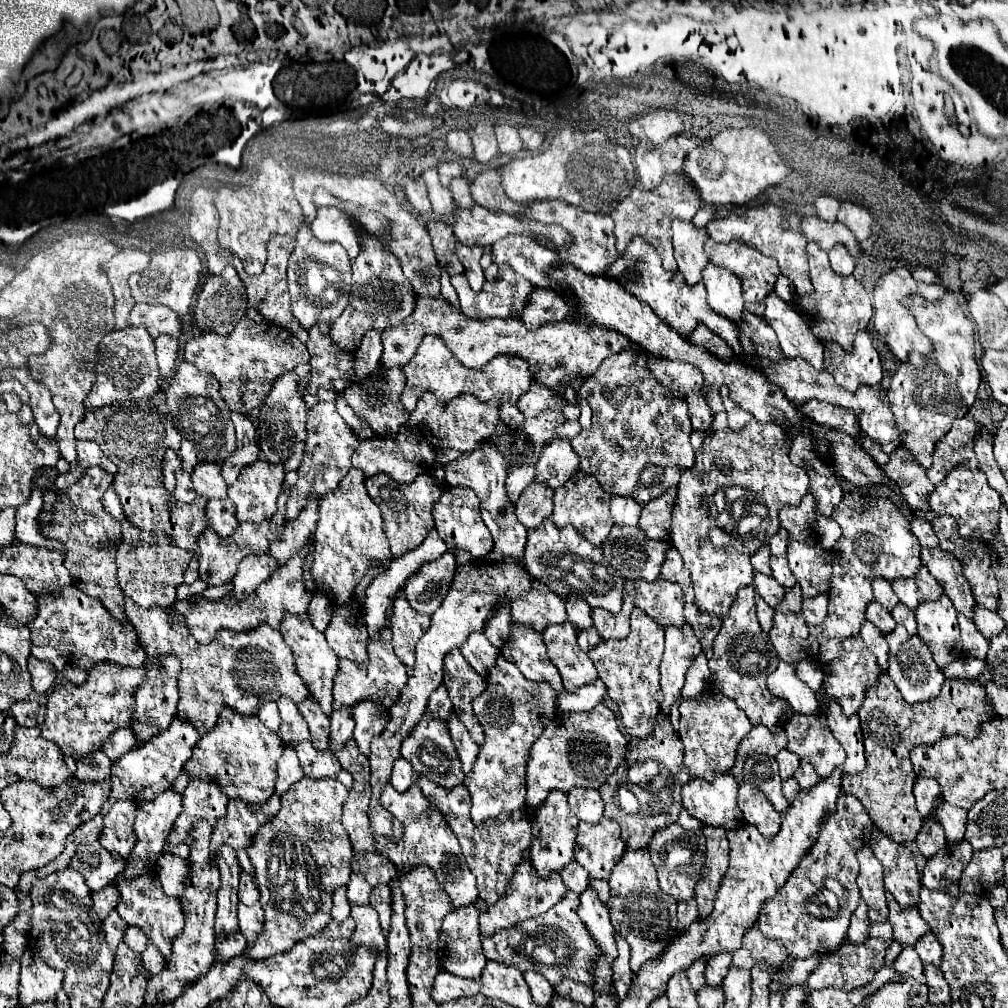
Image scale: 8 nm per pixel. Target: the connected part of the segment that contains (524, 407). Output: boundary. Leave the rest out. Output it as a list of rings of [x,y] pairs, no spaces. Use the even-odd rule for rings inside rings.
[[[531,384],[529,392],[521,396],[517,406],[525,414],[521,430],[525,430],[529,438],[537,442],[537,454],[533,454],[537,460],[541,448],[555,436],[555,428],[565,422],[561,414],[561,402],[557,402],[557,398],[553,398],[553,394],[549,394],[549,390],[543,386]]]

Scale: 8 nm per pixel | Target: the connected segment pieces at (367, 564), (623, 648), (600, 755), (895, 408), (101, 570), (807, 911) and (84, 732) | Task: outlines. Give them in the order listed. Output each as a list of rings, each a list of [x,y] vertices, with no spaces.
[[[351,468],[349,474],[339,482],[339,486],[335,490],[329,490],[319,500],[319,522],[313,536],[313,580],[317,582],[317,586],[329,588],[329,598],[339,606],[351,604],[359,608],[365,600],[365,588],[377,576],[377,570],[373,570],[371,560],[385,562],[385,566],[389,566],[389,562],[393,560],[389,542],[383,532],[381,510],[375,502],[371,502],[365,488],[365,474],[359,468]]]
[[[633,608],[631,632],[623,640],[603,640],[599,646],[589,650],[589,658],[595,664],[599,678],[605,682],[609,698],[621,710],[621,722],[631,738],[647,738],[661,712],[661,686],[659,686],[659,662],[663,654],[663,628],[653,622],[643,610]]]
[[[597,704],[591,712],[561,714],[551,722],[531,748],[527,762],[527,806],[539,808],[553,788],[569,792],[577,786],[599,788],[607,776],[621,766],[627,740],[617,730],[613,712],[605,704]]]
[[[947,290],[947,296],[941,302],[909,298],[907,304],[909,310],[913,310],[913,316],[917,318],[921,332],[925,332],[925,336],[933,342],[935,350],[923,360],[911,360],[913,366],[901,370],[901,378],[897,378],[895,372],[887,388],[887,398],[899,428],[901,446],[913,454],[921,468],[929,468],[937,438],[941,438],[941,434],[949,430],[955,418],[967,414],[967,410],[977,400],[981,372],[975,362],[973,324],[963,314],[955,292]]]
[[[89,466],[71,488],[57,496],[55,504],[41,508],[37,522],[45,538],[65,544],[65,568],[71,572],[73,584],[87,596],[99,598],[99,602],[113,614],[113,618],[123,620],[125,598],[117,586],[117,550],[97,550],[97,542],[107,542],[109,538],[117,538],[117,544],[121,544],[121,522],[109,516],[101,504],[101,496],[111,486],[111,482],[113,476],[107,470],[99,466]]]
[[[841,794],[837,800],[837,814],[827,816],[817,842],[807,850],[799,866],[787,878],[785,888],[781,886],[773,898],[763,902],[757,918],[759,930],[767,938],[783,942],[787,952],[797,958],[807,958],[821,948],[835,950],[841,946],[849,918],[861,898],[855,882],[859,870],[855,854],[869,842],[871,830],[873,822],[865,814],[861,802],[855,796]]]
[[[99,662],[89,670],[87,680],[79,686],[71,682],[55,684],[47,696],[47,714],[41,724],[41,734],[55,742],[61,752],[73,758],[83,758],[101,748],[101,742],[111,736],[113,730],[129,728],[133,712],[133,690],[145,680],[145,668],[123,668],[111,662]]]

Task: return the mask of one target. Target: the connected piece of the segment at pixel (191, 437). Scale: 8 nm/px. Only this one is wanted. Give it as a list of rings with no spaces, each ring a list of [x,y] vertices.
[[[181,362],[165,388],[165,402],[171,412],[175,430],[181,434],[179,460],[181,466],[191,472],[201,460],[209,458],[227,458],[235,446],[235,430],[231,424],[231,410],[219,394],[219,382],[209,372],[197,370],[189,362]]]

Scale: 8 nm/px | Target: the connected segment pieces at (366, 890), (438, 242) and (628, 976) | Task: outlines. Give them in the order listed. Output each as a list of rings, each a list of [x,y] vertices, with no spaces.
[[[351,874],[351,880],[347,884],[347,898],[351,904],[369,904],[369,896],[371,896],[371,886],[365,880],[363,874]]]
[[[429,220],[427,230],[431,234],[437,258],[441,262],[445,262],[445,264],[451,264],[455,272],[463,272],[461,262],[455,260],[455,254],[453,254],[455,244],[457,244],[457,238],[453,238],[453,230],[449,230],[449,226],[445,222],[441,222],[441,220]]]
[[[615,934],[615,940],[617,940],[619,956],[613,962],[613,988],[617,990],[617,1000],[621,1000],[621,998],[625,998],[625,994],[631,986],[633,972],[629,968],[629,944],[619,934]]]

